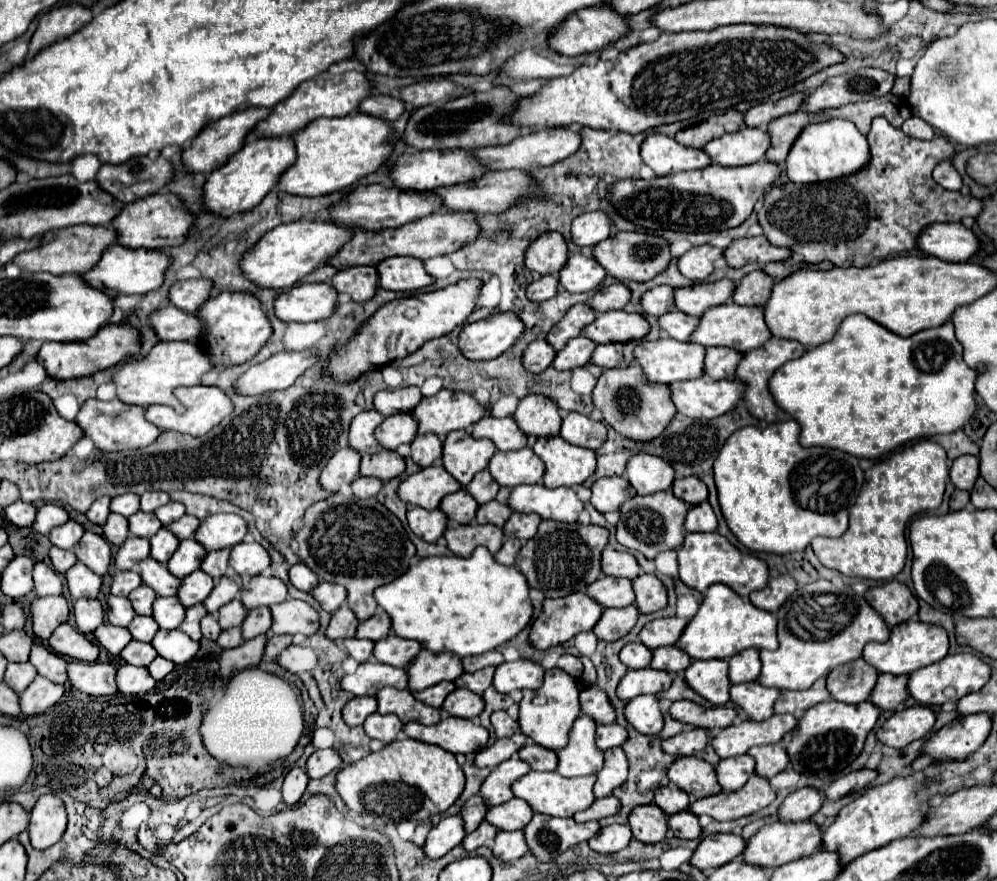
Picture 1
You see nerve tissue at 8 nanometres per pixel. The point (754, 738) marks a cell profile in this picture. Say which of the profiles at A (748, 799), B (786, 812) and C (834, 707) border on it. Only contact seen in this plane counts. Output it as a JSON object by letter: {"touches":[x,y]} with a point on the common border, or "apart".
{"A":"apart","B":"apart","C":{"touches":[795,727]}}

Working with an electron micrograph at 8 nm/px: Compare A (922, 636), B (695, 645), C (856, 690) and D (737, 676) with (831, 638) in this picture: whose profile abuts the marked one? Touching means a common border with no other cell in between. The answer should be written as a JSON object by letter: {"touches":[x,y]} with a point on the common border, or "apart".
{"A":{"touches":[876,641]},"B":{"touches":[776,635]},"C":{"touches":[843,663]},"D":{"touches":[761,665]}}

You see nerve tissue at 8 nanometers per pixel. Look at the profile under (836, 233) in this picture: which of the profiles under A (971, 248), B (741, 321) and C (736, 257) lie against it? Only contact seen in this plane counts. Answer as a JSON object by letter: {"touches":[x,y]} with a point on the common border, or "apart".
{"A":{"touches":[935,222]},"B":"apart","C":{"touches":[778,246]}}

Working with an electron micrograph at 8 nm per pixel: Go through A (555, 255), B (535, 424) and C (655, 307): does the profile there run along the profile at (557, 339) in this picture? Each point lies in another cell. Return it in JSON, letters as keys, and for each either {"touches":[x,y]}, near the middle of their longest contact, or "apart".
{"A":"apart","B":"apart","C":"apart"}

